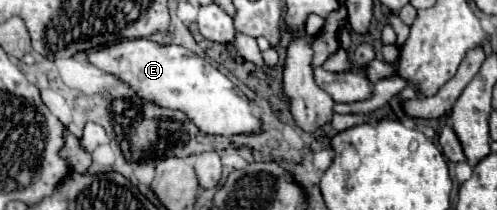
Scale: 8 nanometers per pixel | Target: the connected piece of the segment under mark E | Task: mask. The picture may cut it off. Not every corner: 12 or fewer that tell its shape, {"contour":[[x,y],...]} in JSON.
{"contour":[[120,40],[88,62],[206,134],[260,132],[250,102],[176,44]]}

